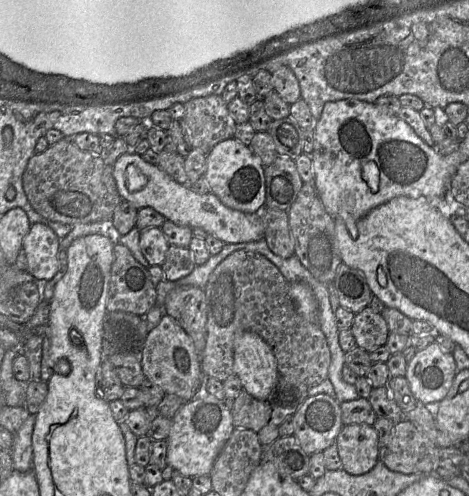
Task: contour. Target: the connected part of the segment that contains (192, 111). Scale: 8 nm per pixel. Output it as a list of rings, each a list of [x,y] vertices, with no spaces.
[[[221,95],[191,99],[184,104],[184,108],[185,113],[182,120],[192,149],[199,150],[206,155],[217,143],[234,136],[236,122],[229,114],[227,104]]]

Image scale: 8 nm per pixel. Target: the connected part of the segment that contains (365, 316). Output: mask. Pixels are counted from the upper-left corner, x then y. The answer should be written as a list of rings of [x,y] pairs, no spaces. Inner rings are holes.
[[[369,306],[355,314],[350,330],[357,346],[367,352],[385,346],[390,333],[383,316]]]

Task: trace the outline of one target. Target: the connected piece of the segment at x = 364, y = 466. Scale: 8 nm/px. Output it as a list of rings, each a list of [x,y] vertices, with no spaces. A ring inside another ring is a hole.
[[[368,424],[343,425],[335,443],[342,468],[349,474],[365,474],[380,459],[377,431]]]

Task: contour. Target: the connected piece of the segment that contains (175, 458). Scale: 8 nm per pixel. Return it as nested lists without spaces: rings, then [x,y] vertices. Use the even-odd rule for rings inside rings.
[[[201,386],[194,399],[182,405],[172,418],[172,426],[166,439],[167,464],[191,479],[210,475],[216,458],[234,428],[229,400],[218,400]]]

